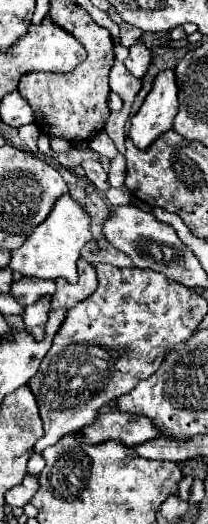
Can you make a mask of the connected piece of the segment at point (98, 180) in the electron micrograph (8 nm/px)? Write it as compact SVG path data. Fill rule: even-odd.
M88 159L88 161L82 163L82 167L84 167L84 171L86 171L86 177L88 177L98 189L108 189L108 187L110 187L110 185L108 185L108 175L106 175L106 171L102 169L102 165L100 165L98 161Z

